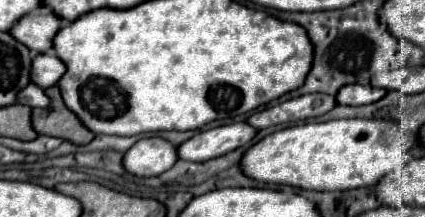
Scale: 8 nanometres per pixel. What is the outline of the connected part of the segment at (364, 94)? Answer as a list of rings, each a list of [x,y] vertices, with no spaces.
[[[348,84],[342,86],[336,94],[338,104],[346,106],[362,106],[362,104],[372,104],[384,98],[386,90],[384,88],[374,88],[374,86],[362,86],[362,84]]]

